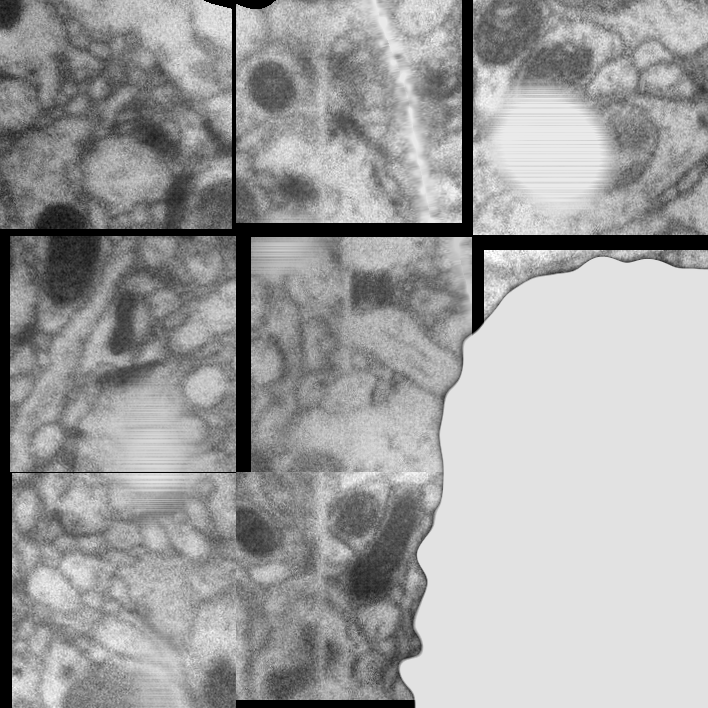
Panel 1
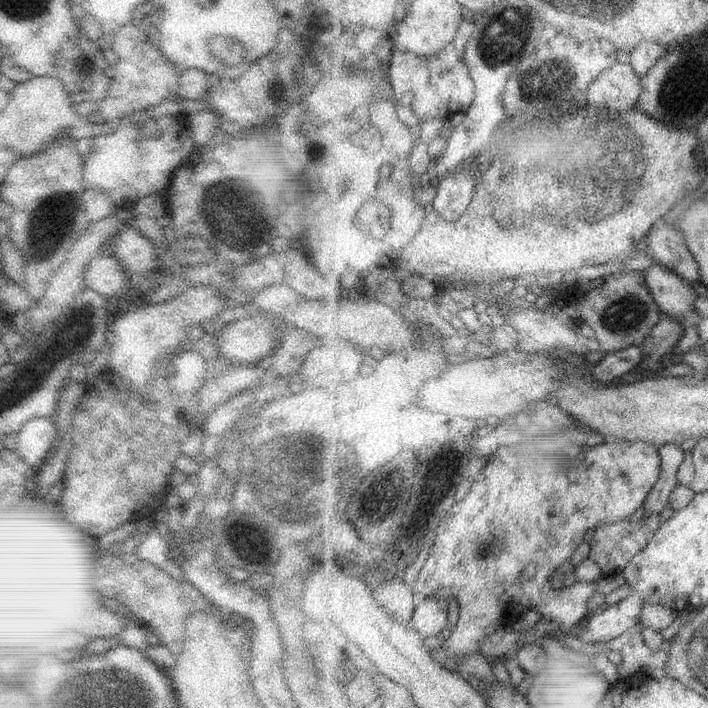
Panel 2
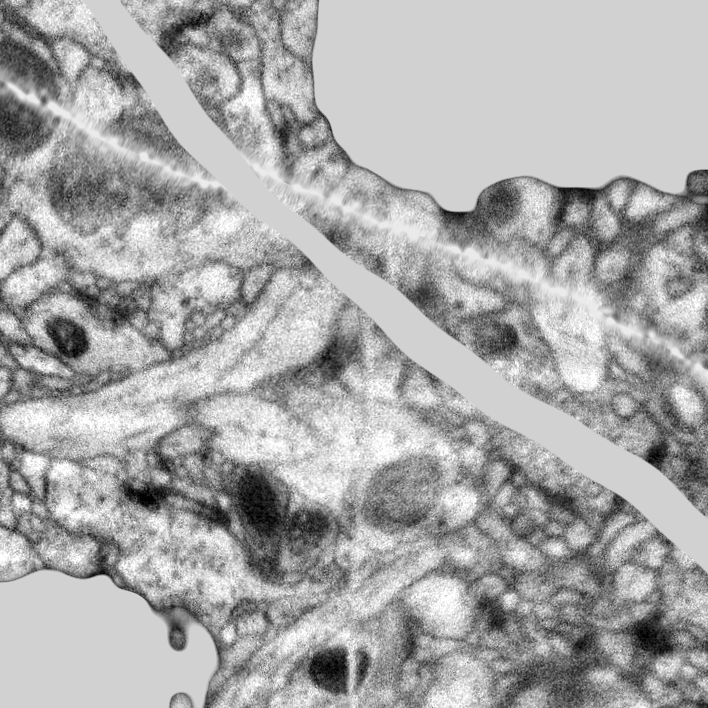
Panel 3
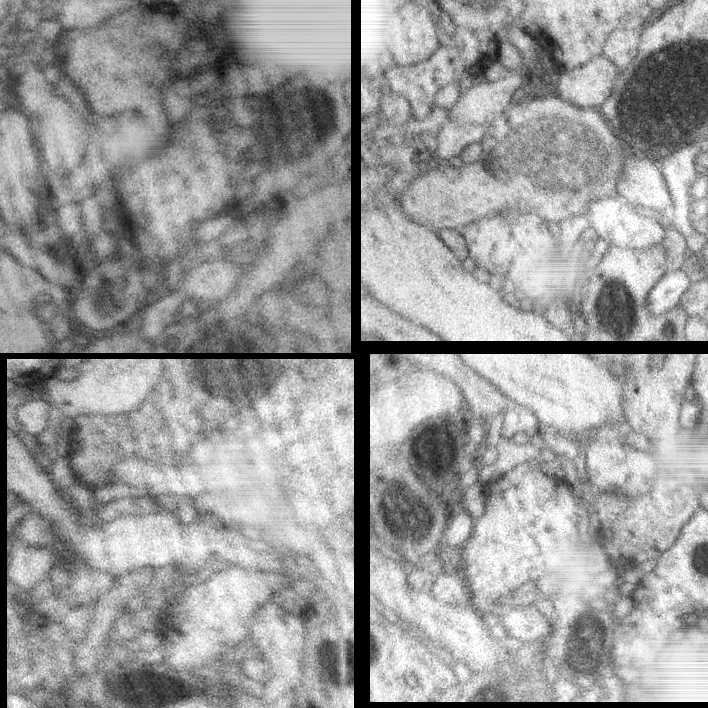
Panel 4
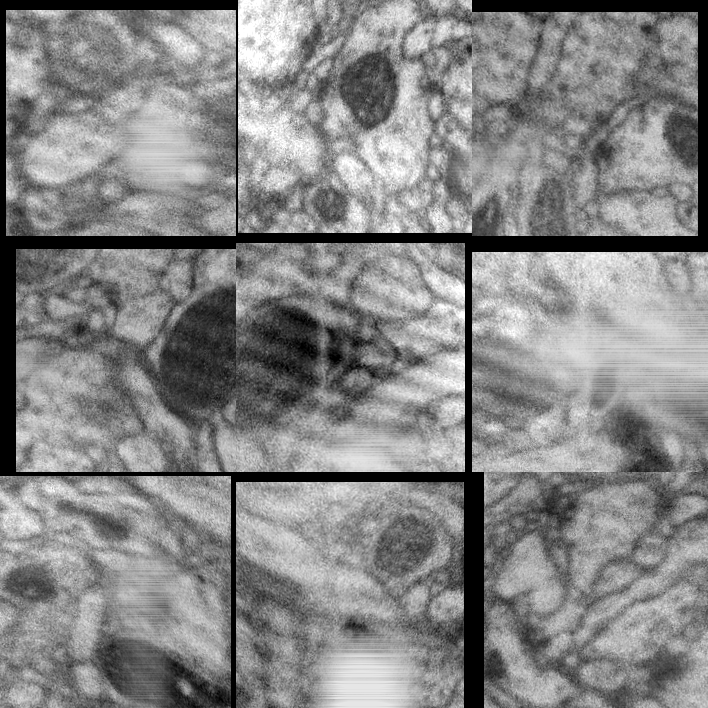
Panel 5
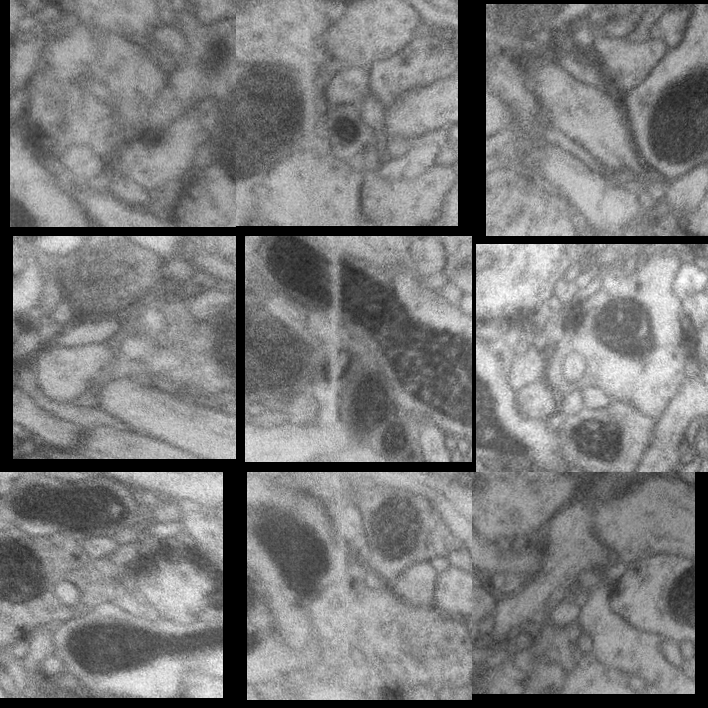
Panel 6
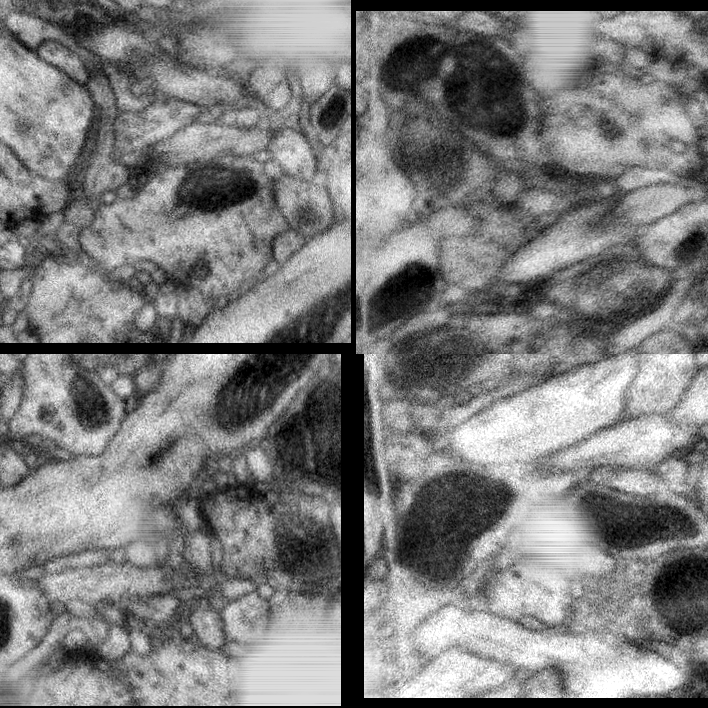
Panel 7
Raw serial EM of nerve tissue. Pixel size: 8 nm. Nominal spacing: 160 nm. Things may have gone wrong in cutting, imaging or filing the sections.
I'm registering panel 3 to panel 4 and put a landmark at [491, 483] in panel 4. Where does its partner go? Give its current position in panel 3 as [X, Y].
[208, 511]

